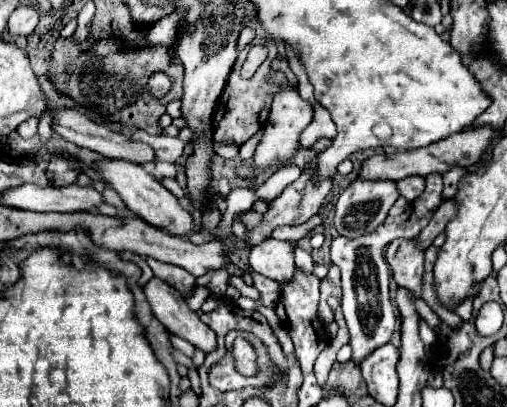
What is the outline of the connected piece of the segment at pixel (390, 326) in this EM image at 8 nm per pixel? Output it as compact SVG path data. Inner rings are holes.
M430 173L424 177L424 181L426 181L426 189L422 191L420 197L416 197L410 203L410 209L406 209L402 215L388 217L376 231L366 233L358 239L336 237L332 241L330 255L332 255L332 263L338 265L342 271L342 311L350 331L352 361L356 363L360 363L362 357L370 353L370 349L376 349L378 345L388 343L396 329L396 315L390 301L390 267L384 259L386 245L398 237L404 237L404 239L418 237L418 233L428 225L428 221L444 201L442 175Z

